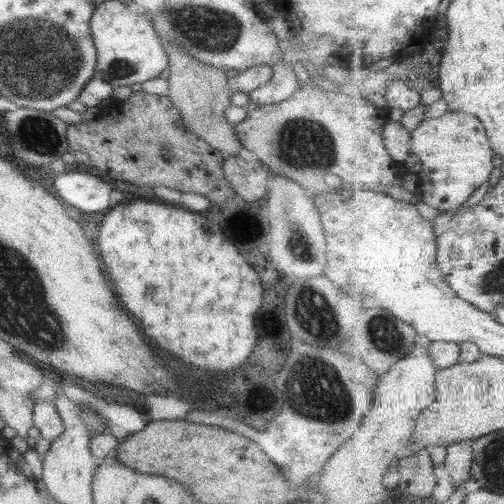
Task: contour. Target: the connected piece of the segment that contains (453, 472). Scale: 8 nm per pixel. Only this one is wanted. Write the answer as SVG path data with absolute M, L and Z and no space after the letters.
M469 439L448 446L446 470L448 472L448 480L451 480L455 487L468 480L473 480L473 442L473 439Z

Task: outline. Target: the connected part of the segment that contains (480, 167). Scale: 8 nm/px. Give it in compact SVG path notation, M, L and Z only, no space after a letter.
M447 110L437 118L426 118L413 132L411 150L422 163L418 193L425 204L441 213L459 208L491 178L497 166L494 146L491 146L486 126L474 114Z

